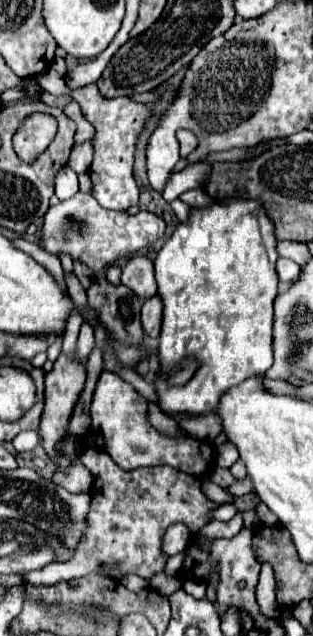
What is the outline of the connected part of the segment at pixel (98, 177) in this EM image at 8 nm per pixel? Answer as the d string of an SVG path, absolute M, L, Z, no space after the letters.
M53 68L39 74L37 82L52 95L72 95L74 101L80 103L84 117L96 127L94 161L88 169L88 175L92 179L92 197L106 209L126 211L132 205L140 205L140 189L134 179L134 153L136 153L136 141L150 119L150 109L128 95L114 99L100 97L96 85L86 85L84 89L71 90L66 85L64 76Z

